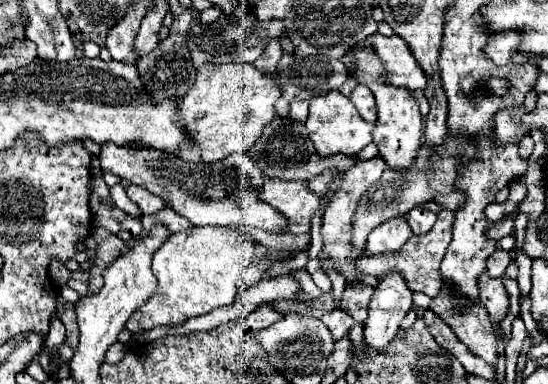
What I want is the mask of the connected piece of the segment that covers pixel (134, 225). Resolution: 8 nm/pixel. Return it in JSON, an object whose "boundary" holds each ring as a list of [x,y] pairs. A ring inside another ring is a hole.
{"boundary":[[[101,179],[101,183],[91,181],[89,187],[91,187],[89,205],[91,205],[95,227],[105,227],[105,229],[117,233],[117,237],[121,237],[123,241],[137,239],[143,231],[141,217],[133,217],[133,215],[119,211],[113,205],[113,201],[109,197],[109,187],[105,185],[103,179]]]}

